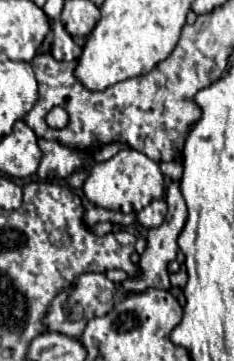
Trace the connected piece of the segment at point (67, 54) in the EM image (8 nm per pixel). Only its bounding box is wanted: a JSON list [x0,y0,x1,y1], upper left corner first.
[52,18,80,62]

